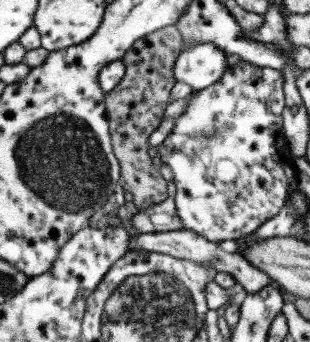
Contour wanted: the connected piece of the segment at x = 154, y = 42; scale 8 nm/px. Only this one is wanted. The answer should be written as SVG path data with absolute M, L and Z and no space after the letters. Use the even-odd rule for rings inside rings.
M176 25L165 26L135 40L121 59L125 65L123 79L114 90L105 93L105 114L110 125L112 148L121 168L119 189L132 193L132 202L138 209L148 208L169 197L168 181L160 174L158 161L148 153L148 140L163 120L171 90L177 83L173 67L184 48L182 33Z

